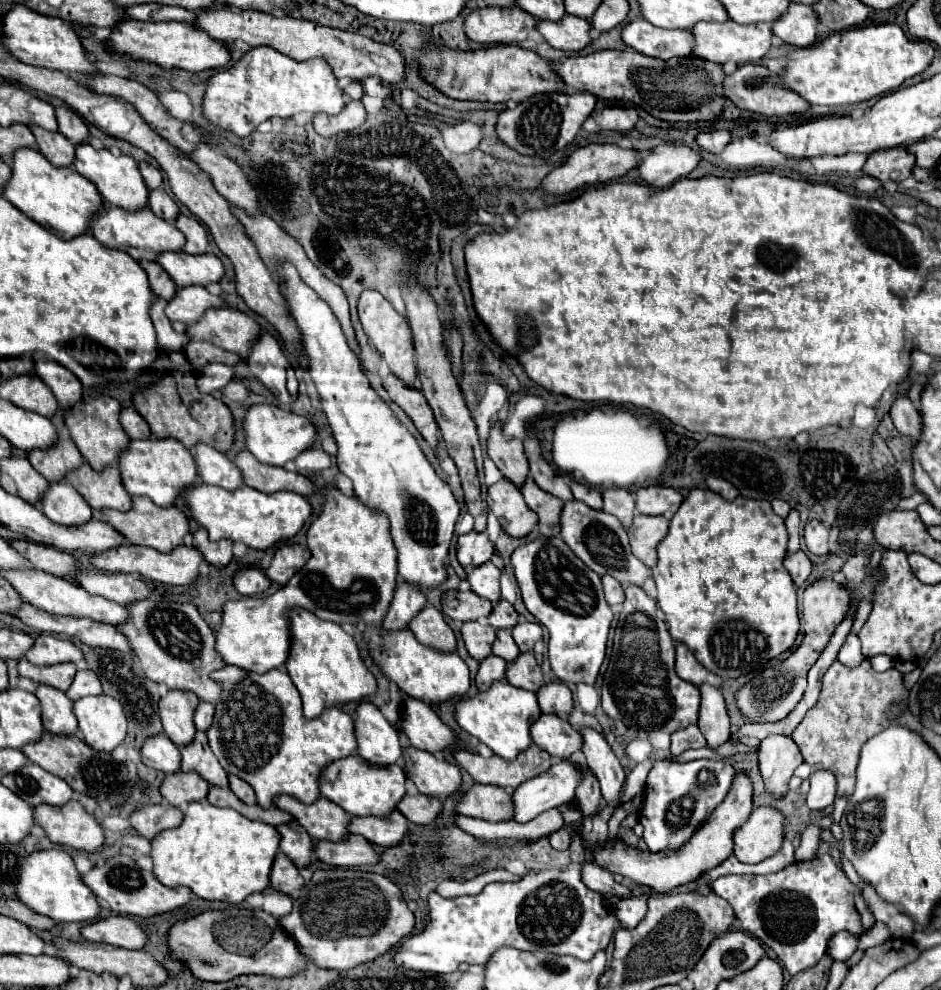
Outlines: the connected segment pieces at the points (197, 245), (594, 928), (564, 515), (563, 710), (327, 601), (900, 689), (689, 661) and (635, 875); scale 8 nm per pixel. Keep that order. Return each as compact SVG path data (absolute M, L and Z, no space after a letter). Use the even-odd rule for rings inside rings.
M179 215L175 219L175 225L177 229L181 229L181 233L187 237L187 243L183 247L185 253L191 253L191 255L201 255L209 249L209 235L205 231L205 227L193 219L193 217L185 217L185 215Z
M571 863L565 869L547 869L537 873L527 873L517 883L489 883L479 895L465 895L455 899L445 899L437 893L429 895L429 923L423 933L407 937L395 953L395 963L413 971L425 973L453 973L459 963L479 963L485 965L491 953L501 947L513 947L521 951L549 951L553 955L571 955L579 961L591 961L597 951L603 951L613 931L617 929L617 919L605 909L603 899L597 891L591 891L581 881L581 863Z
M571 499L563 505L563 511L561 511L561 537L571 547L571 551L581 561L585 561L585 565L589 569L593 569L599 575L615 577L623 587L625 585L639 585L641 587L643 581L651 575L649 567L645 567L631 553L627 531L617 521L617 517L613 517L609 513L603 513L603 511L589 509L589 505L585 505L577 499Z
M549 683L537 693L539 707L543 713L569 715L573 711L573 693L563 683Z
M327 489L327 497L321 515L311 521L307 531L311 551L307 565L285 587L265 599L243 597L225 603L223 623L215 635L217 651L229 665L255 673L283 667L291 649L289 613L293 607L307 609L337 625L379 627L383 623L397 587L397 549L389 533L389 521L339 489Z
M867 659L855 669L849 669L849 667L841 665L839 661L835 661L827 669L827 673L821 679L819 701L815 703L815 707L811 707L807 711L805 719L795 729L795 743L797 743L797 747L799 747L801 755L803 755L803 761L811 767L811 773L831 771L835 775L835 779L837 779L837 797L849 797L853 793L853 789L855 789L855 769L857 769L859 753L861 753L861 747L865 745L865 741L869 741L871 737L875 737L877 733L881 733L889 725L901 725L901 727L915 729L915 717L907 709L907 693L909 691L903 685L903 673L899 673L897 669L889 669L885 673L877 673L877 671L871 669ZM897 703L903 707L903 711L901 711L899 717L889 719L887 713Z
M677 645L677 663L675 663L675 669L677 669L677 675L683 677L685 681L693 683L693 685L703 685L703 683L709 683L717 689L723 687L723 681L721 677L709 673L705 667L701 667L701 663L693 657L693 653L689 649L685 649L685 645Z
M737 773L735 781L725 797L725 801L711 813L711 817L695 831L693 839L685 843L681 849L675 851L661 851L661 853L651 853L651 851L639 851L633 847L623 845L623 841L617 843L605 843L605 849L597 849L595 863L607 867L611 873L621 873L623 877L629 877L635 883L647 885L657 893L667 893L673 887L685 885L687 881L693 881L699 877L699 873L709 871L723 863L729 855L733 855L733 833L749 821L751 809L753 809L753 787L749 777Z

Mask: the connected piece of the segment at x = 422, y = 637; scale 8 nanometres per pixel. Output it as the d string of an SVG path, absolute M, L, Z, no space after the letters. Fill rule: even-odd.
M425 607L411 623L409 629L415 633L417 641L421 645L433 647L443 653L455 653L457 651L457 637L453 629L445 623L443 613L435 607Z

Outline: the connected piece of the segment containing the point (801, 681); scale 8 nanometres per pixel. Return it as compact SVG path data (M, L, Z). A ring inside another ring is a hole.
M831 577L817 579L811 583L803 593L803 631L805 637L797 651L793 651L785 661L777 663L771 669L765 669L761 675L757 675L751 683L741 687L737 691L737 705L739 711L749 721L781 721L785 719L801 701L805 687L807 687L807 673L811 665L817 661L821 651L827 647L835 627L845 619L845 613L849 611L849 593L843 585L835 583Z

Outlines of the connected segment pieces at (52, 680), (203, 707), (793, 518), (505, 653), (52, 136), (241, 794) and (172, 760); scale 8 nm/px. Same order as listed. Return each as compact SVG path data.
M21 659L19 661L19 675L27 677L39 685L49 685L59 691L67 691L69 685L73 683L73 677L77 673L77 667L73 663L61 663L61 665L51 665L51 667L37 667L31 665L29 661Z
M205 701L199 703L199 707L197 707L197 711L195 711L195 717L193 717L197 729L207 731L209 725L213 725L213 709L215 709L215 707L213 707L211 703L205 703Z
M791 509L791 513L785 519L787 525L787 533L789 533L789 543L787 543L787 551L795 553L799 549L799 511Z
M499 629L497 631L497 639L493 643L493 655L503 657L507 663L513 663L521 655L521 651L517 649L517 643L513 641L509 629Z
M31 127L37 143L39 143L39 151L55 165L55 167L71 167L73 165L73 153L75 153L75 145L63 137L61 133L49 133L41 127Z
M229 775L229 783L231 783L229 789L231 789L241 801L245 801L247 805L255 805L255 803L257 803L255 791L253 791L253 787L249 787L247 781L241 781L241 777L233 777L233 775Z
M163 733L145 741L145 745L141 749L141 757L143 757L145 765L159 769L163 773L181 771L181 751Z

